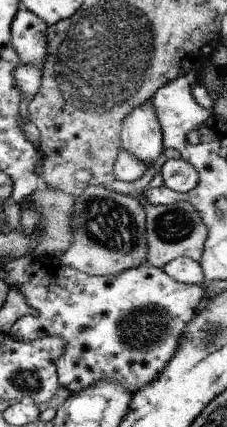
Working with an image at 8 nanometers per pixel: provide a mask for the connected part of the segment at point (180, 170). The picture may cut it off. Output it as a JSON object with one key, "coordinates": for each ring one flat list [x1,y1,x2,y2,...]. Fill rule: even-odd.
{"coordinates":[[183,158,162,160,159,168,164,185,176,192,191,191,199,183,197,170]]}

